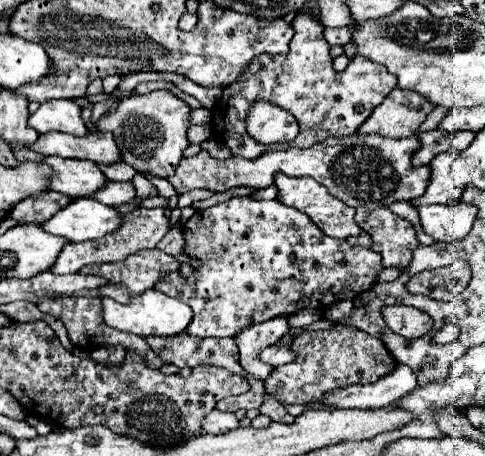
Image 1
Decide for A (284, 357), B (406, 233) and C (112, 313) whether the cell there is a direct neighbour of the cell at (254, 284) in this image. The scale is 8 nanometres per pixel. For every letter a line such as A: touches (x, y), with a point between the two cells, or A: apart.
A: apart
B: touches (380, 254)
C: touches (180, 300)

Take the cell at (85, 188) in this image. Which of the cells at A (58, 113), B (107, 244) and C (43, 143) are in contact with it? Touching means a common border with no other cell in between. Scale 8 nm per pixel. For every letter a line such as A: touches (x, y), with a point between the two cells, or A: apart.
A: apart
B: apart
C: touches (72, 158)

